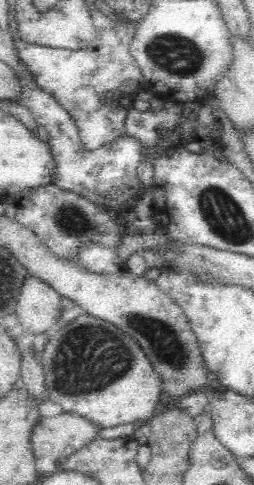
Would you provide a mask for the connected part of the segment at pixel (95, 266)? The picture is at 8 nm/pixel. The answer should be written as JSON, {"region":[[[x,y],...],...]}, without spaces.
{"region":[[[98,245],[80,251],[77,263],[97,275],[123,274],[126,267],[116,251]]]}

